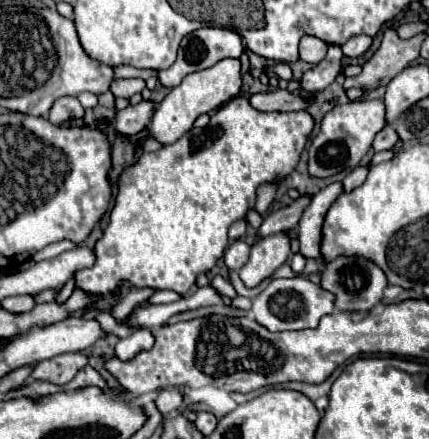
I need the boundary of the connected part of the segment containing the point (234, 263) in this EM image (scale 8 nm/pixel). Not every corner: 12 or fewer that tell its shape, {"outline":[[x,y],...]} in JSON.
{"outline":[[233,241],[223,255],[229,269],[239,271],[249,259],[251,247]]}

